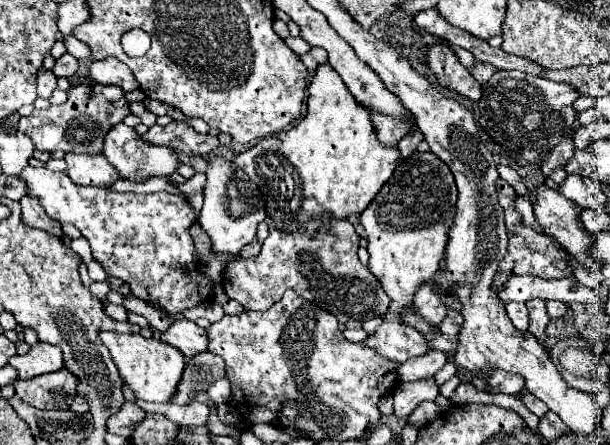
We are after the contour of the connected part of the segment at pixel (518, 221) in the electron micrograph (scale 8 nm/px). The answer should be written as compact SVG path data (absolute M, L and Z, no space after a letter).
M499 179L495 181L495 191L497 191L497 197L499 204L505 211L505 225L507 225L507 235L509 235L509 253L503 257L503 261L499 263L499 269L495 273L495 281L491 283L491 289L497 293L511 275L535 275L535 277L541 277L541 279L571 279L573 277L573 269L571 269L571 255L566 253L563 248L559 246L559 243L555 243L555 239L547 237L545 233L539 233L531 227L527 227L523 223L523 217L517 213L515 209L515 199L517 199L517 193L515 189Z

